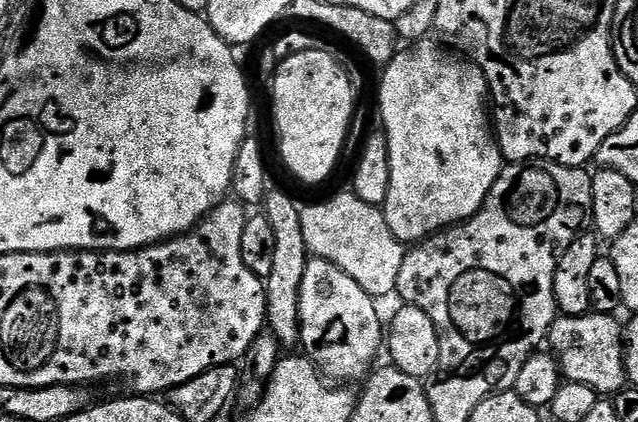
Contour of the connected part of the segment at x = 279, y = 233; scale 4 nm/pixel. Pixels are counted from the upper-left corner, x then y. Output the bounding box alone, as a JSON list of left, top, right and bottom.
[263,191,309,347]

